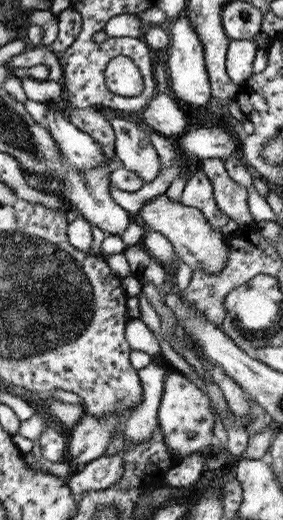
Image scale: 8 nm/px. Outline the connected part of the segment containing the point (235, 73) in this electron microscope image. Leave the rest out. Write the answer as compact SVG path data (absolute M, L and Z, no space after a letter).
M229 40L224 59L226 75L234 82L243 84L252 74L252 63L256 52L253 42Z

